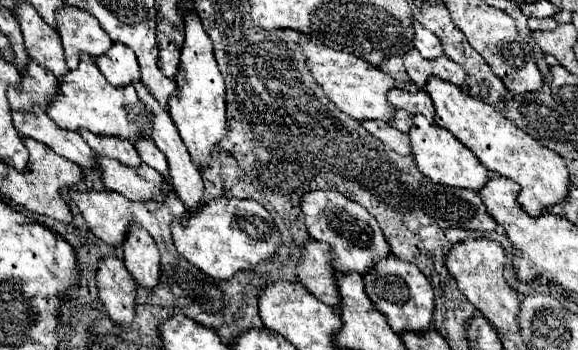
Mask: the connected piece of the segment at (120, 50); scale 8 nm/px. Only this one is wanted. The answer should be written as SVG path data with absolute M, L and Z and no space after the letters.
M114 42L110 50L94 58L94 62L112 86L128 86L134 78L140 78L140 66L134 50L120 42Z

